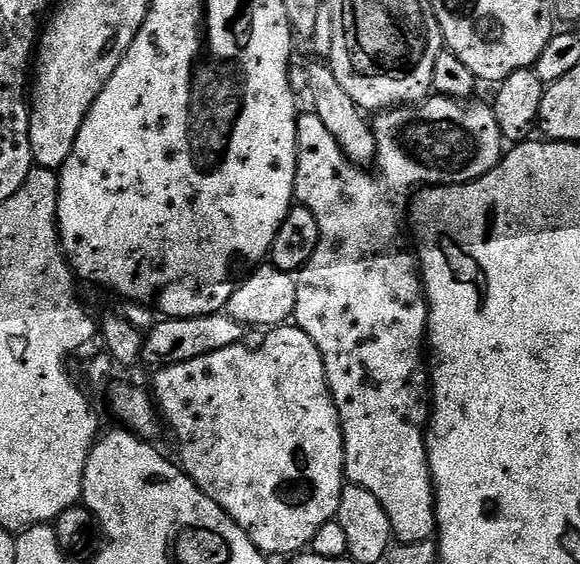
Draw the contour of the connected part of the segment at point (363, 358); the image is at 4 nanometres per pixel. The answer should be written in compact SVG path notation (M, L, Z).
M428 96L424 102L412 104L409 106L396 106L393 110L382 111L378 115L379 119L374 119L373 129L375 131L375 149L377 151L377 167L379 166L379 178L374 178L371 174L366 174L366 169L360 168L356 163L352 162L350 158L344 154L343 149L337 144L337 140L333 140L333 132L329 132L329 128L325 128L325 124L321 124L321 120L314 112L300 113L297 124L297 180L295 181L295 201L300 206L309 208L309 212L313 212L313 216L317 216L317 224L321 228L321 240L317 244L317 252L313 252L313 260L309 260L309 264L305 264L305 268L299 271L295 283L297 284L297 308L295 309L295 317L293 319L294 325L299 326L309 337L313 340L313 344L317 344L317 348L321 352L321 360L325 364L325 372L327 373L327 383L331 389L331 395L335 401L335 407L339 413L339 423L343 429L343 468L345 471L345 478L352 486L360 486L369 492L373 492L373 496L377 496L377 500L381 500L381 508L385 508L385 516L389 516L389 524L391 525L391 533L400 543L417 544L419 541L429 541L436 533L437 527L435 525L435 484L431 481L431 466L427 462L427 440L425 431L429 425L429 370L425 365L425 343L427 341L427 296L423 288L423 280L421 271L417 265L417 258L414 253L409 249L409 242L403 239L403 230L405 234L405 226L399 223L399 205L403 202L403 193L406 190L415 192L420 189L424 184L427 186L454 186L461 182L476 182L481 176L485 176L492 170L496 164L503 159L505 153L505 139L501 128L497 124L497 116L494 109L490 105L487 106L483 102L475 102L476 100L463 101L458 98L450 98L444 96Z

